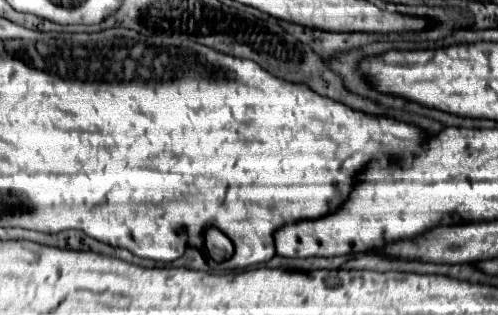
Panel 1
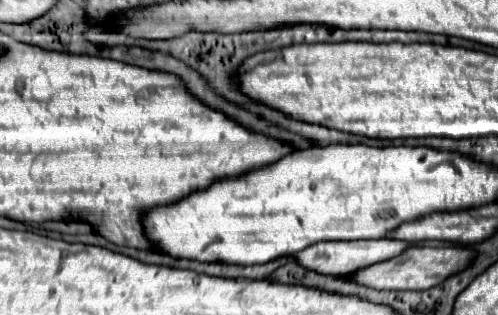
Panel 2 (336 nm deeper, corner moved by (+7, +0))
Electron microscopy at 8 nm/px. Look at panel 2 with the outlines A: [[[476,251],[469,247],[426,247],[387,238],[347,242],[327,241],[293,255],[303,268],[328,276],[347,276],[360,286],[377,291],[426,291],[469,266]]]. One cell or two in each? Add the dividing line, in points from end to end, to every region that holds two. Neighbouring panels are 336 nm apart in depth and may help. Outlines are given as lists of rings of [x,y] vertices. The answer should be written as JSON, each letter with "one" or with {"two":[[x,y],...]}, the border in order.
{"A":{"two":[[412,245],[397,255],[369,263],[347,275]]}}

